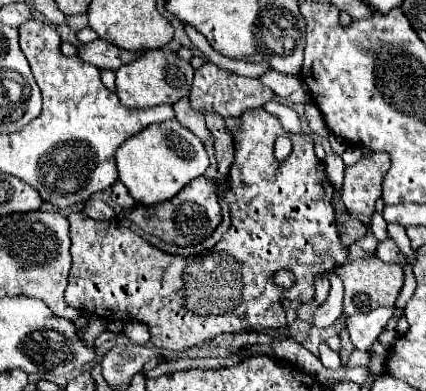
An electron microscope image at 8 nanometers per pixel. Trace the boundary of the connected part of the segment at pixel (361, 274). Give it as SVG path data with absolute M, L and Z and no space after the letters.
M375 256L365 258L365 260L355 260L339 266L335 274L341 278L345 286L345 304L343 304L343 314L359 314L359 312L371 312L379 306L393 306L399 290L403 286L403 268L401 264L385 264L377 260Z

